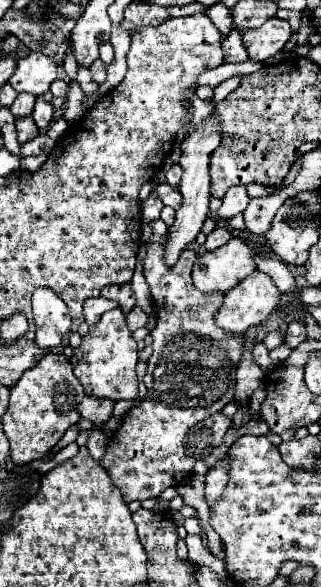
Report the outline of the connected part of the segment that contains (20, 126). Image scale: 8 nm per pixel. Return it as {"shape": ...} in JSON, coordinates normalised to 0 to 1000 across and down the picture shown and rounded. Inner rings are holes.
{"shape":[[[100,198],[50,201],[50,225],[56,225],[56,242],[62,242],[62,245],[93,242],[100,235],[112,235],[112,232],[118,232],[118,218],[112,218]]]}

